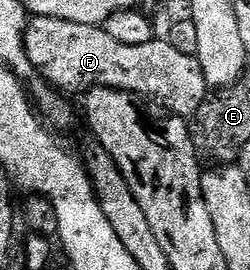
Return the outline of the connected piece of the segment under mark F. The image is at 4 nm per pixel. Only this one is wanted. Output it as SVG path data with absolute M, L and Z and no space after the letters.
M41 16L32 17L28 21L23 43L36 75L48 86L67 96L72 96L71 94L83 96L87 91L97 88L123 90L140 99L148 98L153 105L160 106L164 110L162 112L164 115L184 120L194 116L197 108L201 108L201 104L209 97L205 72L201 72L198 58L185 56L185 52L177 52L177 48L173 48L173 44L169 44L166 40L156 40L149 44L120 44L117 40L113 40L113 36L109 36L109 32L103 26L73 24L73 20L57 20L53 16Z

